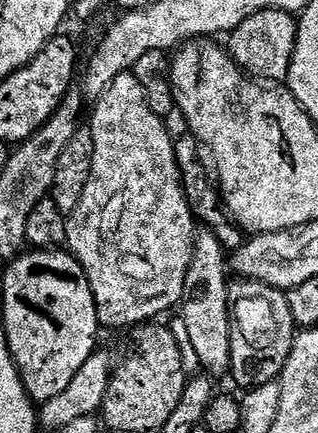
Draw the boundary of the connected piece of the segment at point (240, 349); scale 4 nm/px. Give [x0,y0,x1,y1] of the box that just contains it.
[230,290,298,390]

